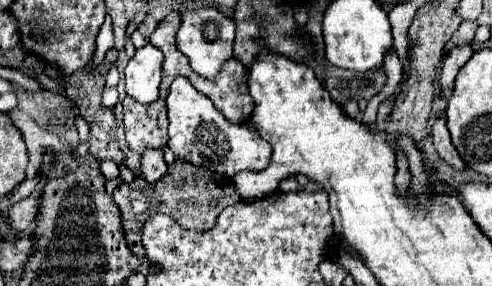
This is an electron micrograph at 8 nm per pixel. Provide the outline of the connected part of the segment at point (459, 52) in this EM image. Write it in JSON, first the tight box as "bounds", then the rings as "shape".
{"bounds":[438,45,474,91],"shape":[[[464,45],[464,47],[454,47],[454,49],[446,55],[446,59],[442,61],[440,81],[438,81],[440,87],[442,87],[442,91],[454,87],[454,79],[456,79],[460,67],[472,57],[472,53],[474,53],[472,47],[470,47],[470,45]]]}

